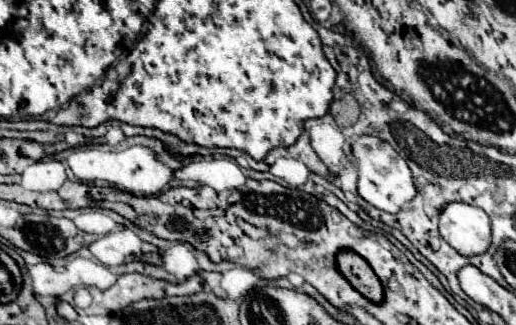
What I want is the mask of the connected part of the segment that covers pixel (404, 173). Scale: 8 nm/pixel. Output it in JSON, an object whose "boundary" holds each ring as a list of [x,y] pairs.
{"boundary":[[[360,136],[352,142],[352,162],[358,168],[358,194],[378,210],[396,214],[406,202],[410,202],[418,190],[414,176],[406,160],[382,138],[378,136]]]}

